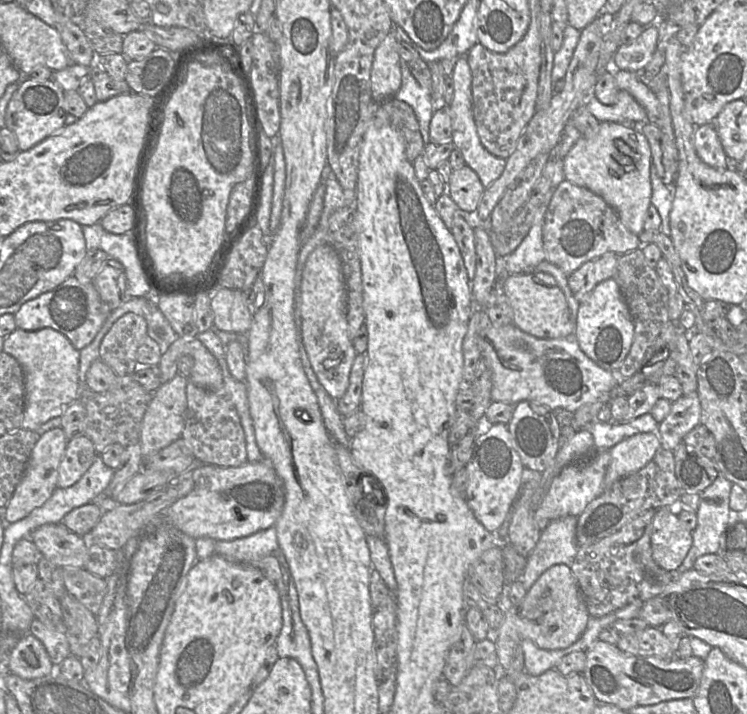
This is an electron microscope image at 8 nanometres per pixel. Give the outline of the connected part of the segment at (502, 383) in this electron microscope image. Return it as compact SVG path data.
M480 312L478 345L492 373L492 401L510 405L530 401L573 413L618 383L611 371L599 366L581 350L573 334L559 339L537 338L514 324L495 326L485 312Z

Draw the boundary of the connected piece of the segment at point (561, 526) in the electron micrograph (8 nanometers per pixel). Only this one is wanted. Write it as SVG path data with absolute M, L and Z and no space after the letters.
M576 517L556 519L541 530L533 551L526 557L526 566L518 581L528 590L553 565L570 565L579 549L576 542Z

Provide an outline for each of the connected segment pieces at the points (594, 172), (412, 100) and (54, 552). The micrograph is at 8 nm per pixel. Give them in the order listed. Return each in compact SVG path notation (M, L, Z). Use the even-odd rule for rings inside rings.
M600 122L598 132L592 138L581 137L570 149L563 160L563 173L565 180L573 184L587 188L596 193L612 207L623 224L635 235L641 234L644 229L645 215L652 205L651 195L651 148L645 135L632 128L633 125L619 122Z
M400 59L401 86L394 99L412 107L419 123L419 129L426 145L430 141L429 125L434 113L431 90L422 88L409 71L408 64Z
M61 524L43 525L29 535L42 557L63 568L86 568L88 549L85 540Z

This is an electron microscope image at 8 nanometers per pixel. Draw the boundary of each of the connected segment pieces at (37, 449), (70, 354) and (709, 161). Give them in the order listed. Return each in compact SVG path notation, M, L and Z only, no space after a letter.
M61 427L48 430L36 442L27 463L23 478L17 485L12 498L2 510L6 524L17 522L42 506L57 488L59 466L65 453L67 439Z
M16 328L3 341L3 351L14 357L22 368L25 403L22 428L37 431L52 418L61 417L65 409L81 400L78 378L80 350L60 332L51 328L25 331Z
M713 124L699 126L693 135L693 141L696 153L704 163L716 169L729 168L730 159Z

